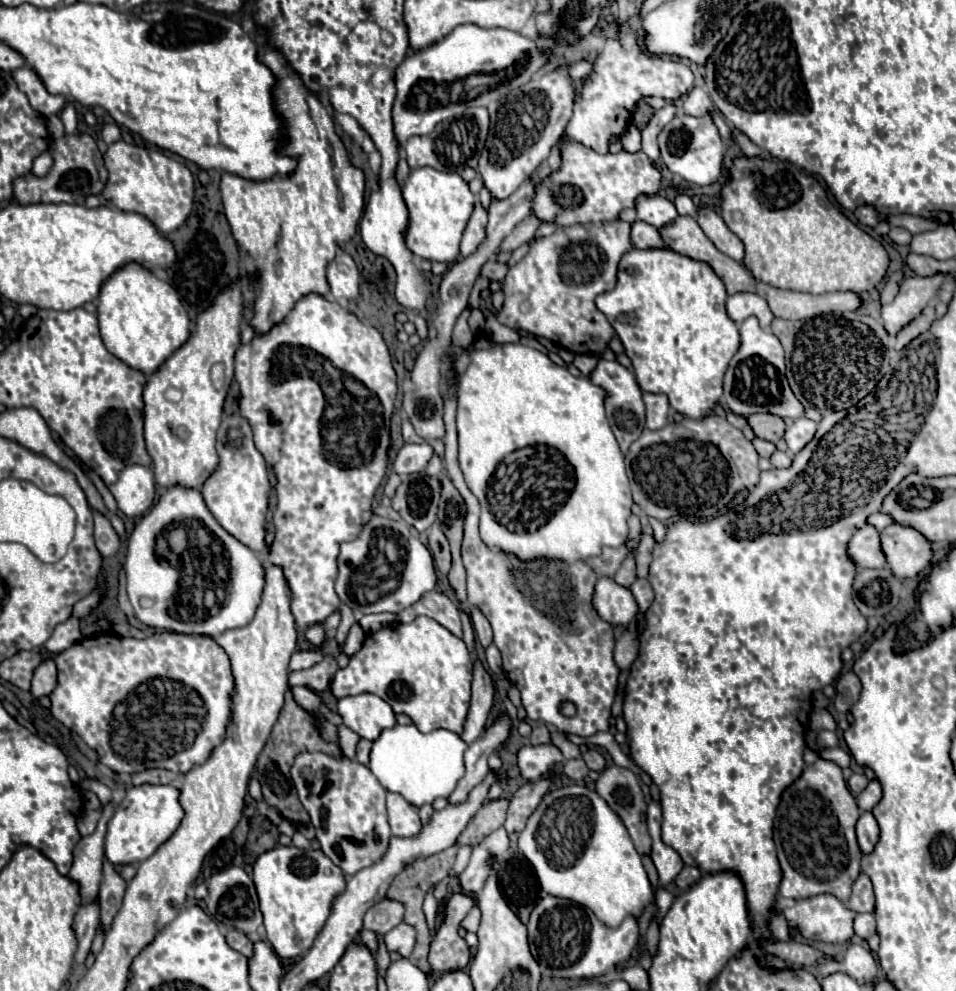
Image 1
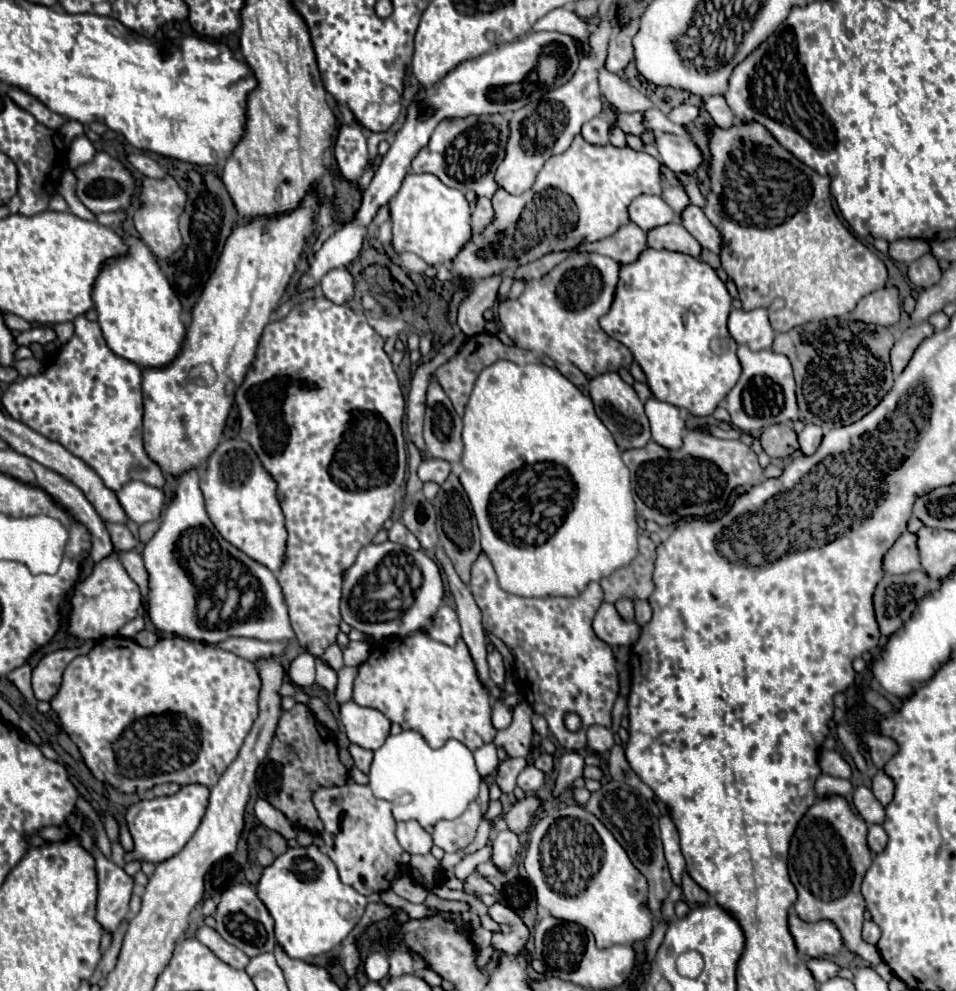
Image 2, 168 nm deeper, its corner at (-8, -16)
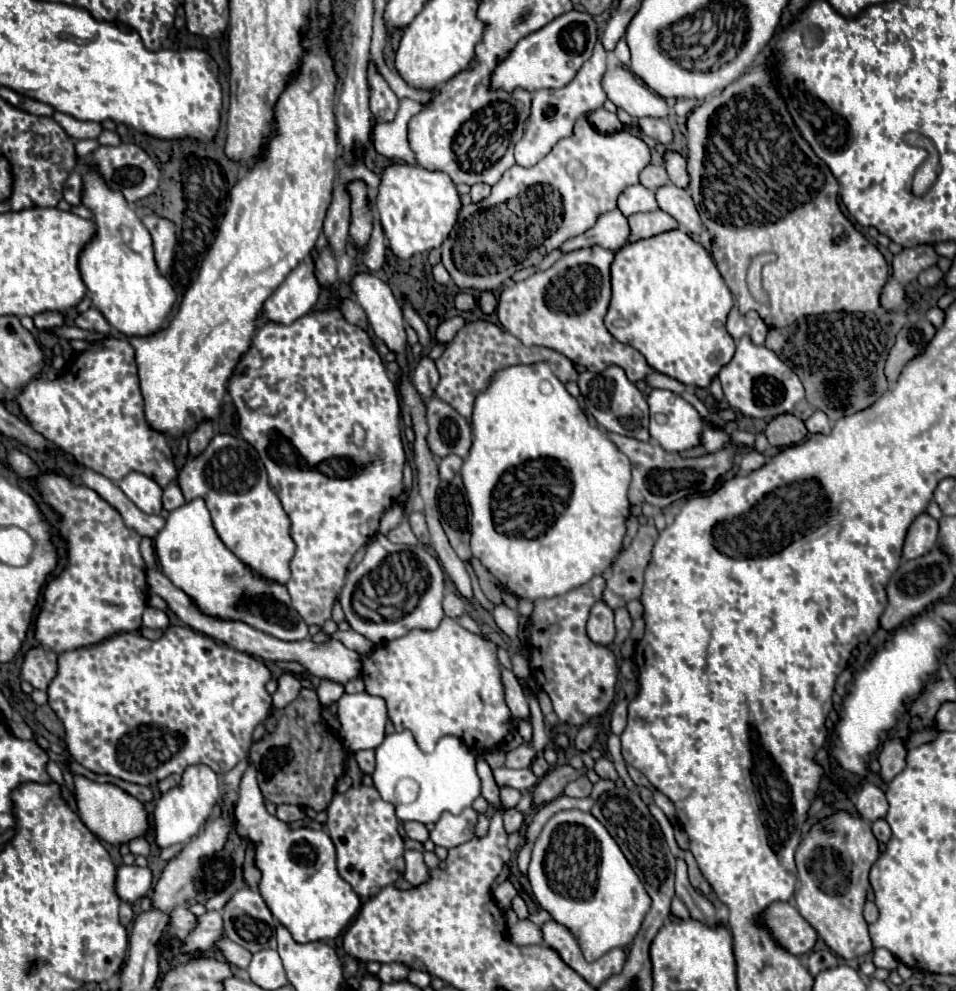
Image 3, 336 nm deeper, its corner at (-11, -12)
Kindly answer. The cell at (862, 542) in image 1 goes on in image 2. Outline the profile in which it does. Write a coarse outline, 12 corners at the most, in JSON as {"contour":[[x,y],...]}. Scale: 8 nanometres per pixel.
{"contour":[[903,532],[885,554],[887,574],[921,568],[917,534]]}

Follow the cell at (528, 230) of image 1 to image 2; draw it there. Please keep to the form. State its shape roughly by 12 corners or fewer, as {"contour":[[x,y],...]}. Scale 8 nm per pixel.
{"contour":[[501,276],[477,280],[457,310],[465,336],[485,330],[497,300]]}

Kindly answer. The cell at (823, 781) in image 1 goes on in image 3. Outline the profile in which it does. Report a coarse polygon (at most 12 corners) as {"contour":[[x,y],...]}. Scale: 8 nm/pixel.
{"contour":[[846,810],[796,850],[796,908],[846,960],[874,950],[862,908],[878,854]]}

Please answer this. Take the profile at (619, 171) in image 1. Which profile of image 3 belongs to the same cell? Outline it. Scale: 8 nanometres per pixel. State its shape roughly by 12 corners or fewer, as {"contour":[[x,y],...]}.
{"contour":[[582,118],[464,206],[441,263],[496,290],[614,210],[650,148]]}

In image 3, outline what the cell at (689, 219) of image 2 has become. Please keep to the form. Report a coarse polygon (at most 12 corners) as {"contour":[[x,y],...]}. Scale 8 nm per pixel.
{"contour":[[668,182],[656,190],[660,210],[680,230],[704,230],[686,190]]}

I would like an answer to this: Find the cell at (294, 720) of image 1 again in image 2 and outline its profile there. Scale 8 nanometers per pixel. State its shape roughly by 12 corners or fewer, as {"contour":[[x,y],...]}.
{"contour":[[305,704],[279,718],[257,794],[321,834],[319,786],[343,786],[335,734]]}

